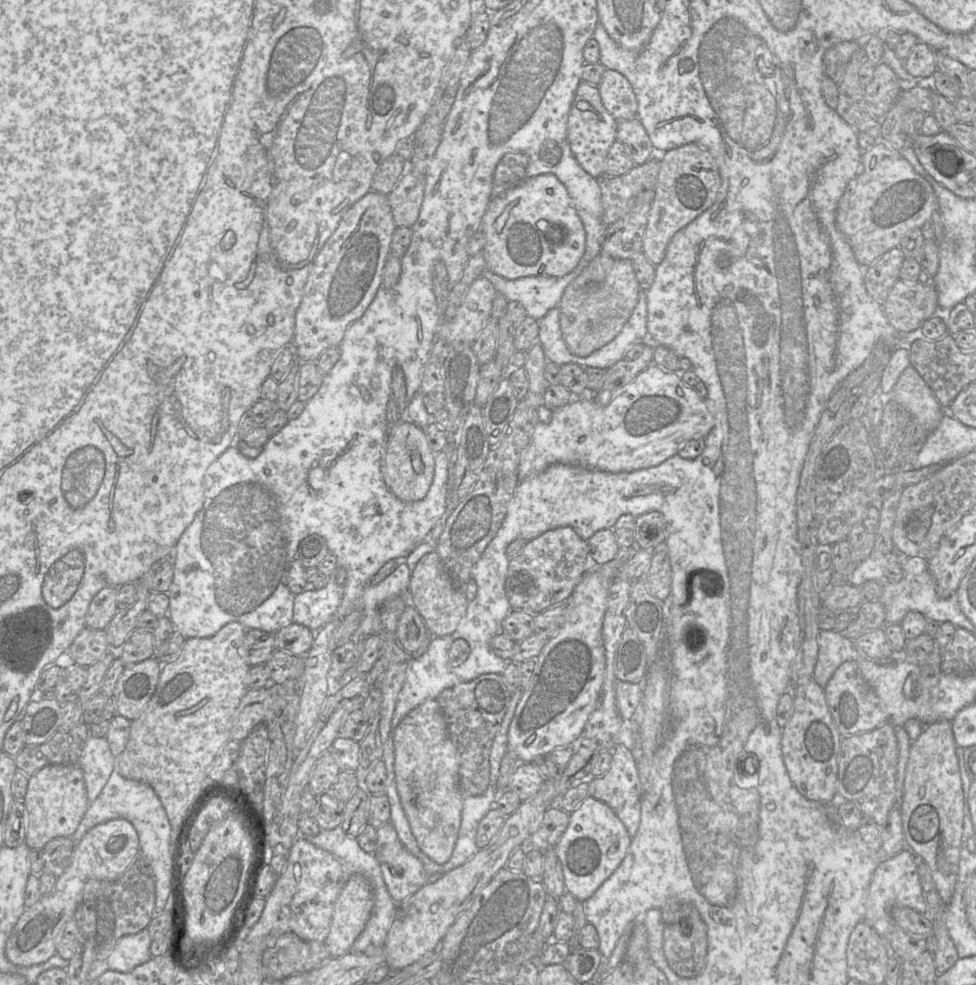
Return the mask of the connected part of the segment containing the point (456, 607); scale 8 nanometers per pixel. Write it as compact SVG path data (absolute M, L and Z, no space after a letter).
M435 552L424 555L410 577L410 603L421 615L428 633L433 637L452 634L463 619L468 606L464 592L451 581L439 556Z

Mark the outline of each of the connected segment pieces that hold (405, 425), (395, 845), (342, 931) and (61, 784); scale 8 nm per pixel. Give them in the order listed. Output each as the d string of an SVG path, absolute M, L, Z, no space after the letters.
M401 419L387 435L382 475L388 490L399 500L416 502L422 500L433 480L435 454L428 446L425 430L407 419Z
M391 822L377 828L377 846L373 853L393 901L401 903L428 882L421 861L401 843Z
M361 874L350 875L335 901L330 931L324 941L330 957L351 951L370 917L373 904L368 880Z
M54 764L41 768L29 777L23 803L26 807L24 843L30 849L43 849L55 837L71 837L89 806L82 769L77 764Z

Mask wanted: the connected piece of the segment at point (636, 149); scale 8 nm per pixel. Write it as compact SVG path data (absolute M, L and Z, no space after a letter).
M638 117L617 121L616 139L627 147L635 165L644 164L655 154L650 138Z

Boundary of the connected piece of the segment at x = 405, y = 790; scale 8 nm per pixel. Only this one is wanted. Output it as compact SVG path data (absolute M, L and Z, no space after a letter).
M427 699L411 710L394 730L396 788L411 832L420 850L442 865L452 856L461 824L463 793L458 776L458 754L436 699Z

